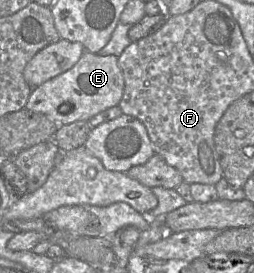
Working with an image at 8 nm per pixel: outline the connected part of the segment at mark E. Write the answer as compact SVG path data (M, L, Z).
M85 52L69 70L33 87L25 108L45 114L59 125L90 119L110 107L119 105L124 91L124 77L118 57Z

